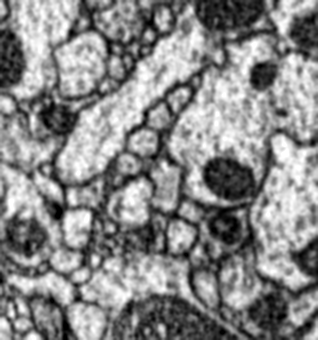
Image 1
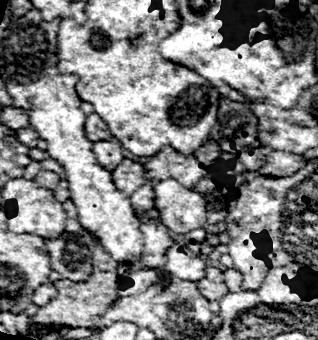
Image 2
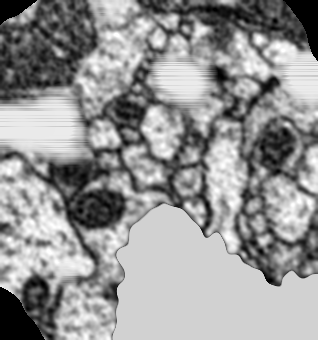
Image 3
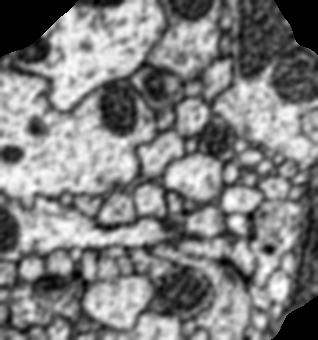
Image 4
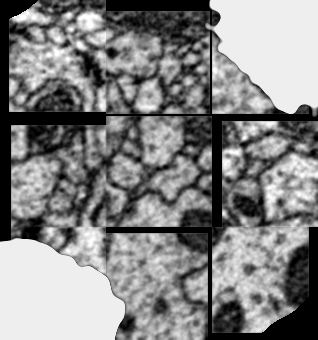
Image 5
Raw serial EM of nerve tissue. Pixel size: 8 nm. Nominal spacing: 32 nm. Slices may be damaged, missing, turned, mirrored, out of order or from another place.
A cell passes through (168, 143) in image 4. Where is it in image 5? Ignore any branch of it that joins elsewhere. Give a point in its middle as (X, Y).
(169, 182)

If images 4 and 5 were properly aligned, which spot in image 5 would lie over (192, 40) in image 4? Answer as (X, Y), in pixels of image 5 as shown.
(301, 182)

